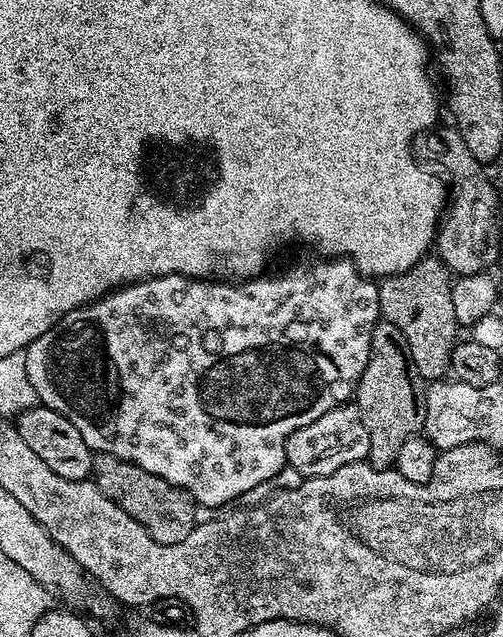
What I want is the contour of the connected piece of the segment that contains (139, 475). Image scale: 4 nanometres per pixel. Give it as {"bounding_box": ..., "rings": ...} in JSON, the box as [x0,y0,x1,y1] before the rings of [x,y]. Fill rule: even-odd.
{"bounding_box":[92,453,196,543],"rings":[[[99,453],[94,459],[92,480],[108,499],[112,499],[112,503],[116,503],[116,507],[128,511],[128,515],[136,519],[156,543],[180,543],[192,535],[196,524],[194,498],[180,487],[160,479],[160,475],[152,475],[152,471],[144,471],[144,467],[136,467],[136,463],[116,455]]]}

